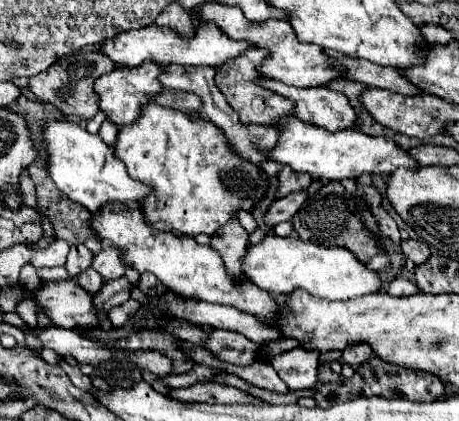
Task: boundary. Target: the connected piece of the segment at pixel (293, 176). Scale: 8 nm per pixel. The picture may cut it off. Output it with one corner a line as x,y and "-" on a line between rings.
285,165
279,173
279,191
277,195
279,197
285,197
289,193
295,193
295,191
301,191
301,189
307,189
311,185
313,179
309,179
307,173
297,173
293,169
289,169
289,165

